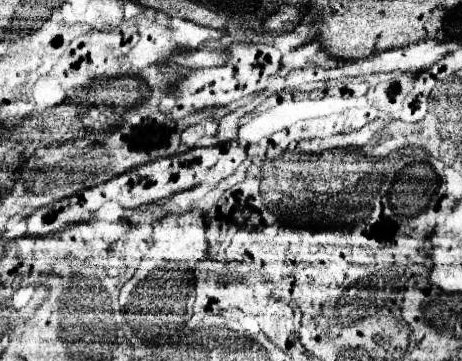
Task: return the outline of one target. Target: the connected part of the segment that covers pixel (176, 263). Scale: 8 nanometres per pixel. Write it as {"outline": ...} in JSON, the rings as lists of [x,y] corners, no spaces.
{"outline":[[[199,211],[187,213],[167,213],[153,221],[153,245],[149,249],[149,265],[145,265],[145,273],[155,273],[155,269],[169,269],[175,273],[177,269],[189,271],[199,259],[205,257],[207,241],[205,241],[205,219]]]}

